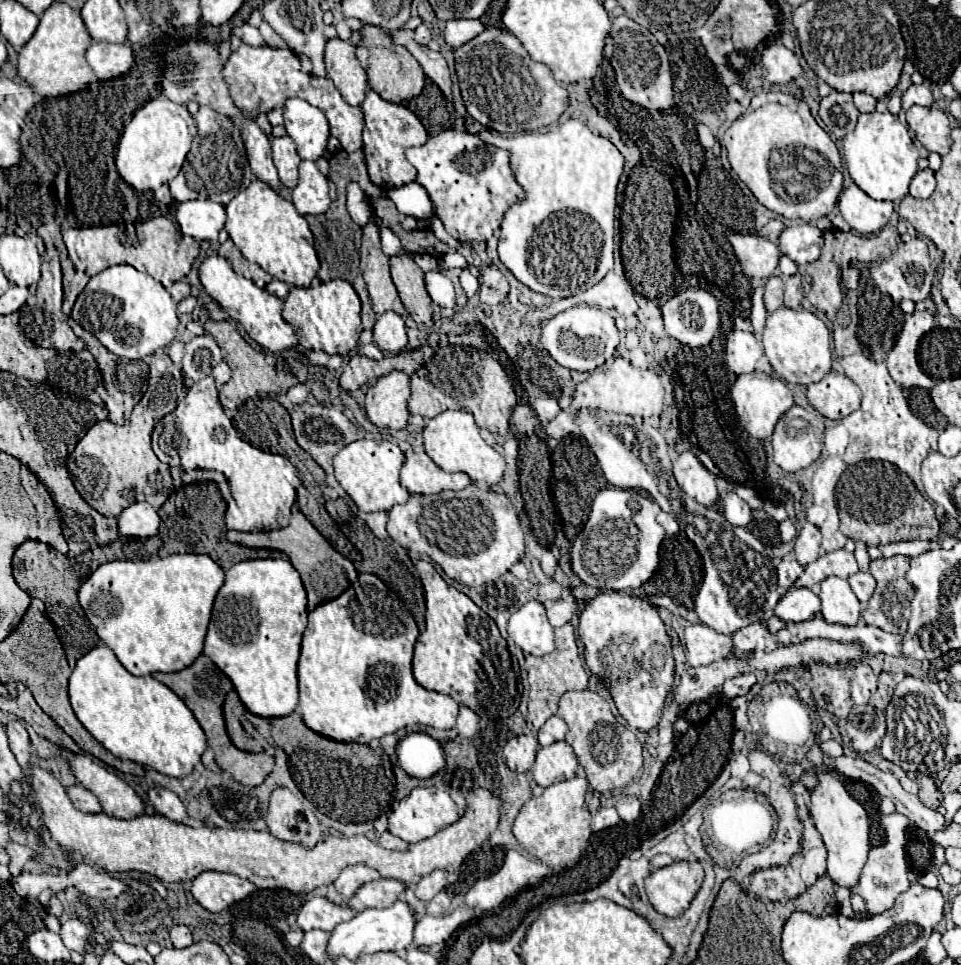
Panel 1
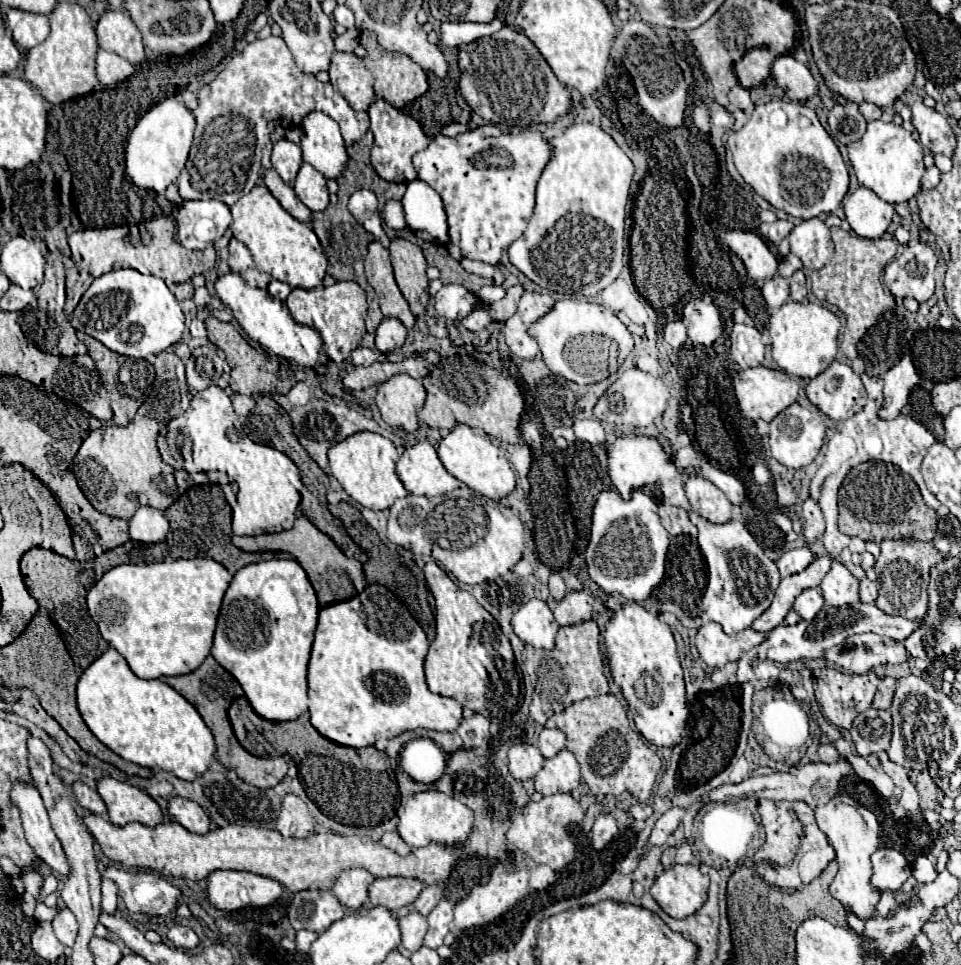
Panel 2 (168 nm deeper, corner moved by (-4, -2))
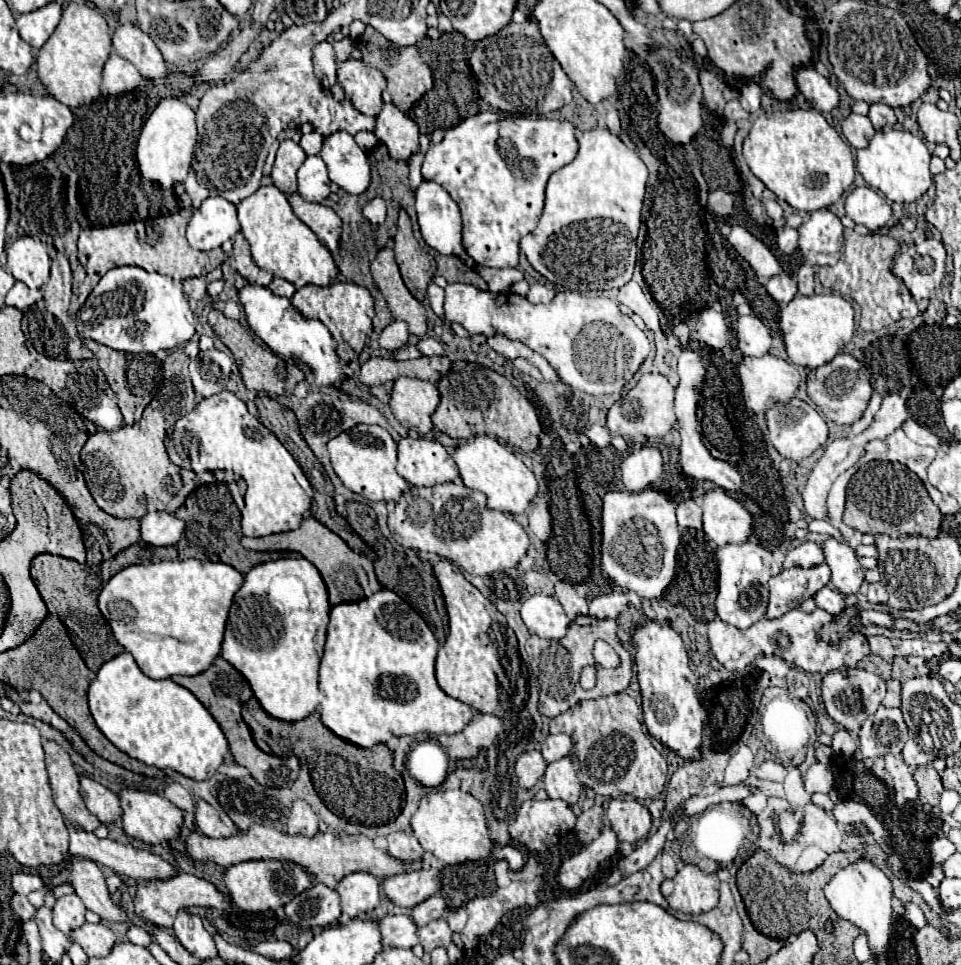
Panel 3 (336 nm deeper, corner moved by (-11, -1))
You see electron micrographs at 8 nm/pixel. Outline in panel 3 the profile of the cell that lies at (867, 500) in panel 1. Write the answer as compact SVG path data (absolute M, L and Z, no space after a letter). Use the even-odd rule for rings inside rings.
M869 462L859 468L847 486L843 522L863 534L887 534L891 538L925 536L935 538L941 526L941 512L929 498L923 482L899 462Z

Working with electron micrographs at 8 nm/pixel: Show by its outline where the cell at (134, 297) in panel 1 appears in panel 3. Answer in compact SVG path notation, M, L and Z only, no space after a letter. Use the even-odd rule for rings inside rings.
M139 266L109 270L77 312L75 322L83 340L91 338L121 352L155 354L157 350L171 350L189 342L195 334L195 316L183 290L169 276L149 274Z

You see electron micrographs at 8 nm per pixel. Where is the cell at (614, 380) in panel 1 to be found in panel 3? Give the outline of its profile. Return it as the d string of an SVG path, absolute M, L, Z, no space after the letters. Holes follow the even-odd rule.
M643 374L639 378L639 382L609 408L609 414L607 414L609 432L619 434L625 440L635 438L635 436L663 438L673 428L673 422L675 422L673 394L675 394L675 388L671 386L671 382L665 376Z

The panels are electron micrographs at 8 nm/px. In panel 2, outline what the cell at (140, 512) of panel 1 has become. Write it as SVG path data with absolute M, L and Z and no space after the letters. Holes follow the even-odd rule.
M140 507L130 523L130 537L140 543L160 543L168 535L168 519L154 507Z

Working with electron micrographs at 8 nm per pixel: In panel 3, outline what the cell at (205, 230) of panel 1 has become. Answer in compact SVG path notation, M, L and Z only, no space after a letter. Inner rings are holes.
M209 196L195 212L187 226L189 246L195 250L219 248L239 232L237 208L219 196Z

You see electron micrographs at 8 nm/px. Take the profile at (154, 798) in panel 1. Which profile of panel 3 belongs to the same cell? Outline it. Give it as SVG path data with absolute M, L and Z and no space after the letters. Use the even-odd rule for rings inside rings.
M197 800L195 802L195 826L199 832L203 832L209 838L227 838L231 834L239 834L239 830L233 824L225 824L217 810L207 804L205 800Z

